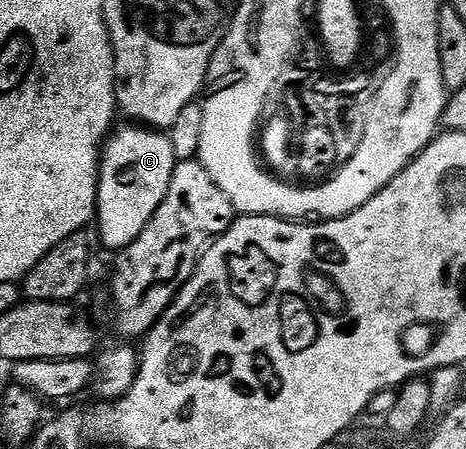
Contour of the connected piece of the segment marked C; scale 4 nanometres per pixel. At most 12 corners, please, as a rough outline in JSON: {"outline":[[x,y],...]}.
{"outline":[[112,129],[99,160],[99,238],[123,250],[153,220],[170,137]]}

